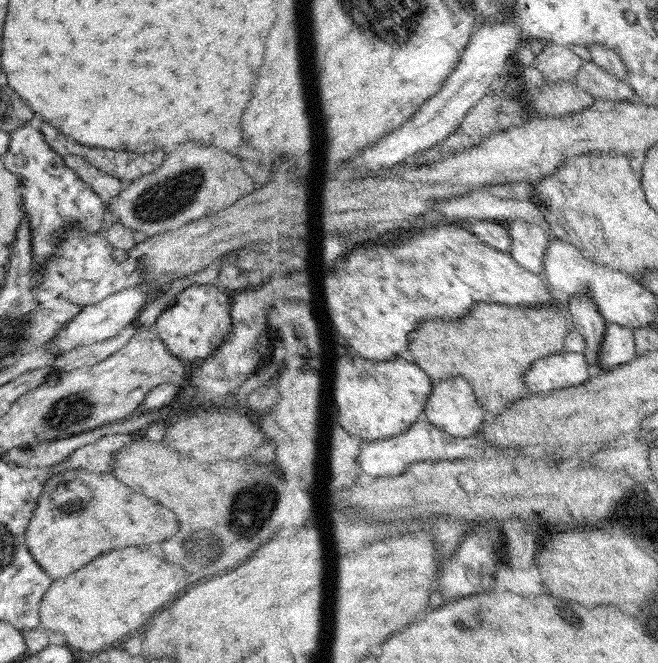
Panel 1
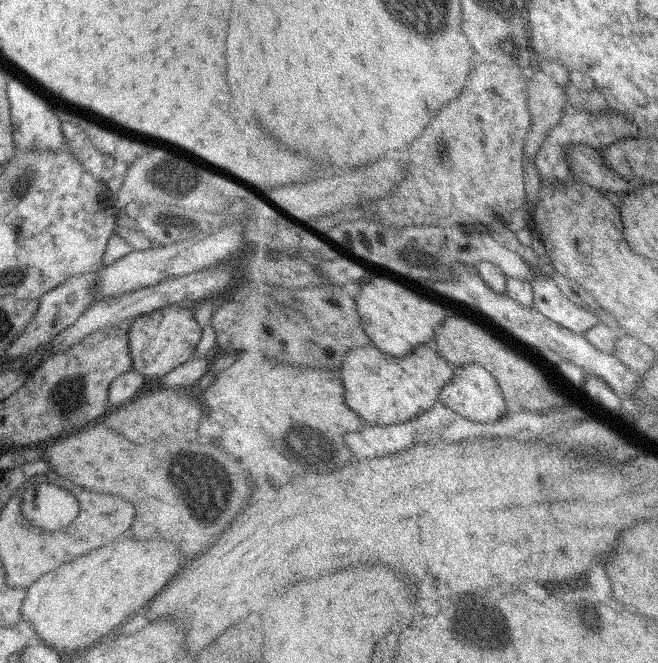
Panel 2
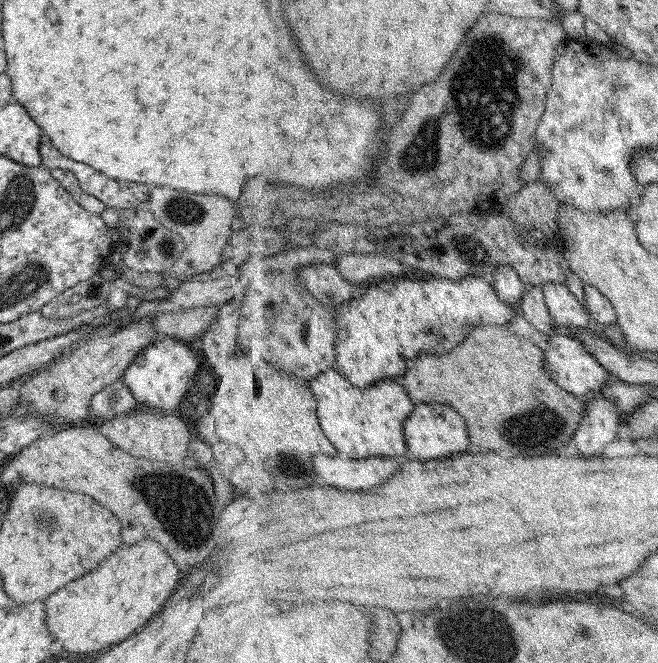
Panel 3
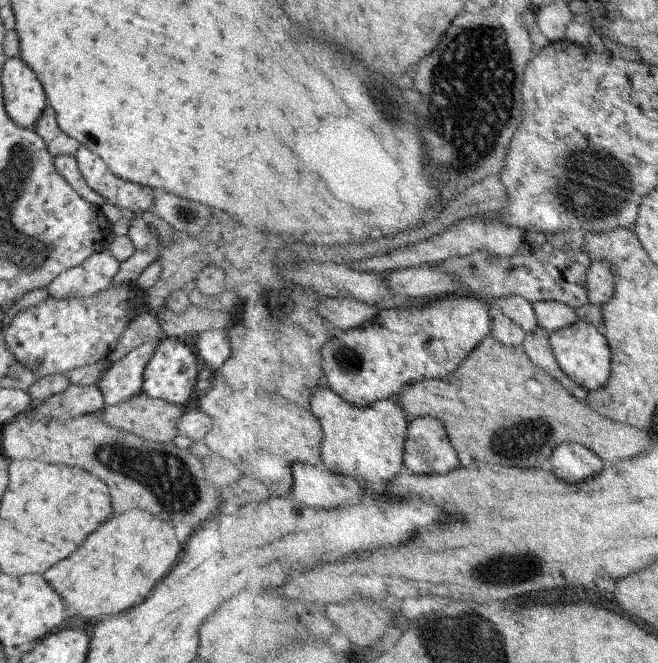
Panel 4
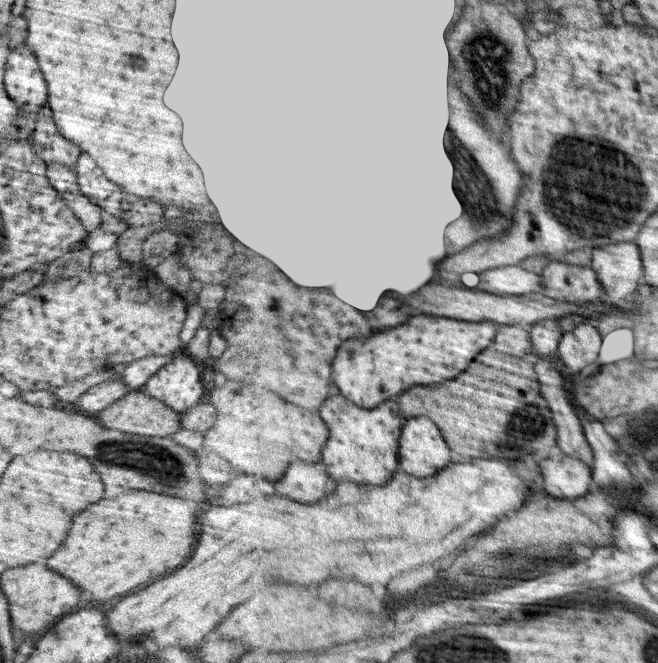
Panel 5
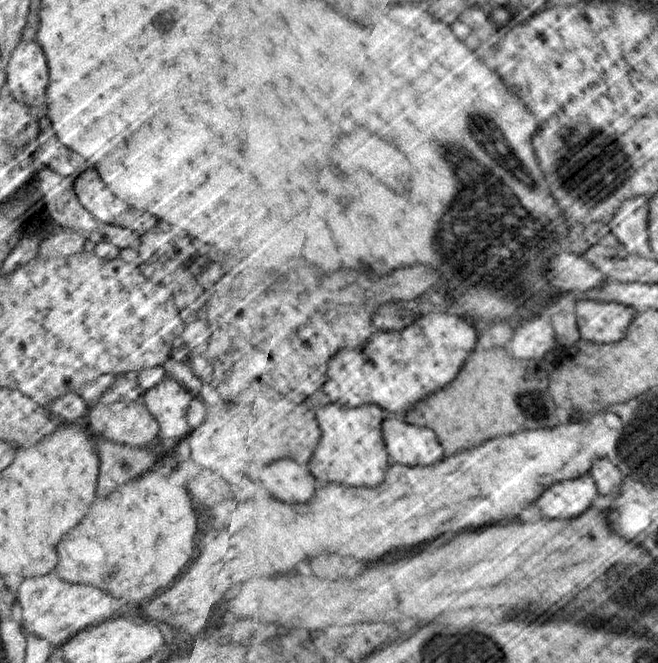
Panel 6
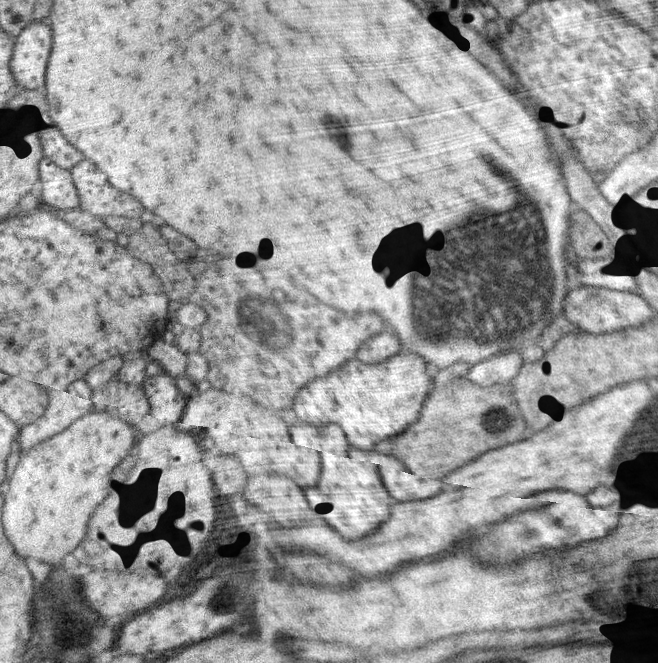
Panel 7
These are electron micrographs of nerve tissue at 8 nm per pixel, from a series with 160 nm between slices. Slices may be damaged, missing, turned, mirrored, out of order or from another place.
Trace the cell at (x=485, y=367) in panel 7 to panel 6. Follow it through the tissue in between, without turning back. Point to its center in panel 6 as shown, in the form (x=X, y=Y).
(x=537, y=338)

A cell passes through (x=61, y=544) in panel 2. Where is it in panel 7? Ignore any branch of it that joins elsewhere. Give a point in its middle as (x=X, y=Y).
(x=55, y=489)

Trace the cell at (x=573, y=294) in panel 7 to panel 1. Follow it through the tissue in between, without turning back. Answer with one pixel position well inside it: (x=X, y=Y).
(x=566, y=370)

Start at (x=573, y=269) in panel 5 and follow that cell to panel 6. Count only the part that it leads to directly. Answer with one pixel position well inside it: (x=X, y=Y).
(x=618, y=264)

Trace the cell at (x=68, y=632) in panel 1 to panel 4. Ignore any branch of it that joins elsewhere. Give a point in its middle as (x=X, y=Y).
(x=116, y=568)

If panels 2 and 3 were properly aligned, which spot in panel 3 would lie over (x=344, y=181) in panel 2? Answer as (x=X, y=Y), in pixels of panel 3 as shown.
(x=360, y=150)

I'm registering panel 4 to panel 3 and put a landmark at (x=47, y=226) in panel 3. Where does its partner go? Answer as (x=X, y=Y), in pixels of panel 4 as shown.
(x=50, y=212)

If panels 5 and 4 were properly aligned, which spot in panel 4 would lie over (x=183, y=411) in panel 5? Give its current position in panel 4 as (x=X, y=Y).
(x=178, y=410)

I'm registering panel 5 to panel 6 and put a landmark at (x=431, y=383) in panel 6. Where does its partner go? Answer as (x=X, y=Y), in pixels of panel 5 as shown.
(x=432, y=387)

